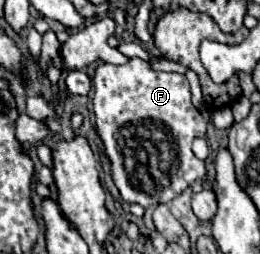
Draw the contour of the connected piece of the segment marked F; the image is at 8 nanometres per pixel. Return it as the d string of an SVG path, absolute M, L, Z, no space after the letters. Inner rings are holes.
M129 58L129 62L121 66L101 62L93 76L93 106L95 126L103 140L105 154L111 160L115 186L119 188L125 202L137 202L143 208L157 206L159 202L169 202L195 180L205 176L205 162L195 158L191 152L191 142L195 138L205 138L207 124L199 110L191 104L189 82L183 74L155 72L151 70L149 62L141 58Z

